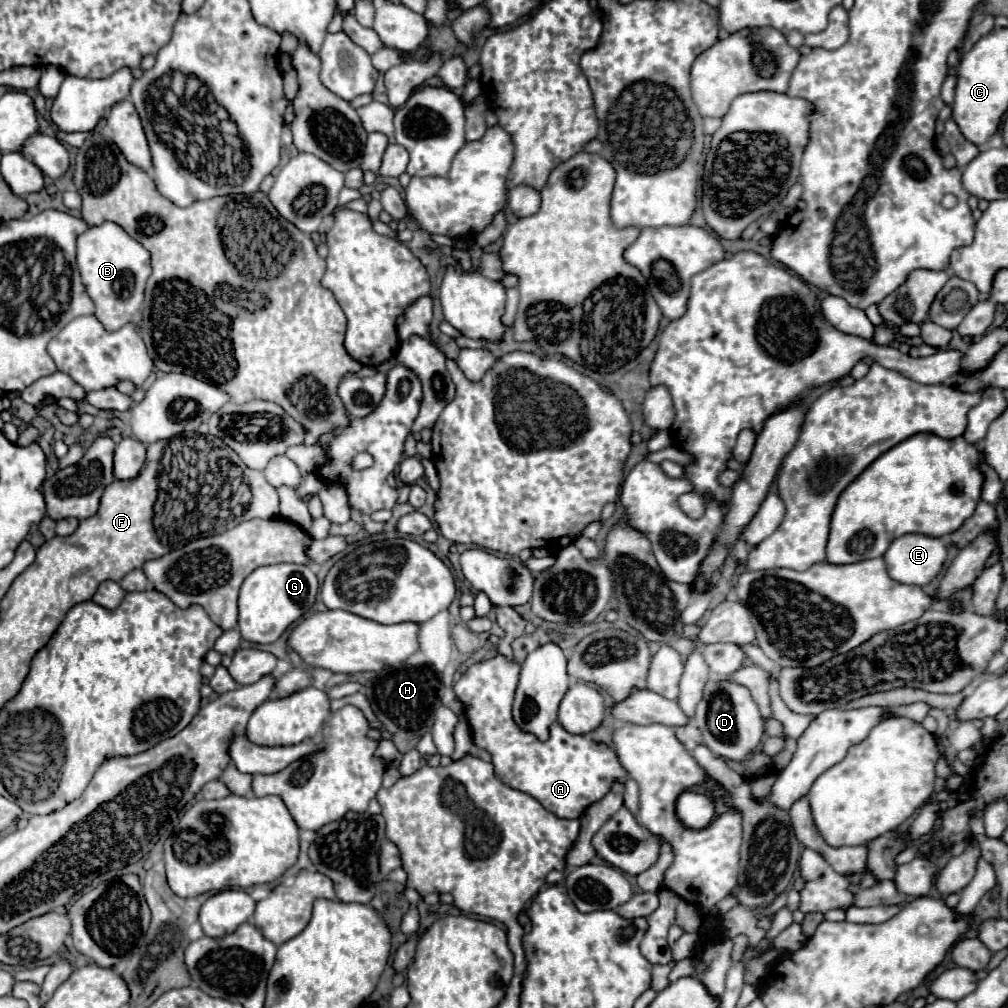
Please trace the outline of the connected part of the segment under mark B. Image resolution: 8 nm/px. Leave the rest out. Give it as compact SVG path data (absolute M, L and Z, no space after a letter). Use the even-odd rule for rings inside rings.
M112 221L88 227L78 235L78 271L86 293L96 305L96 317L108 331L116 331L126 323L140 325L144 285L148 281L148 273L152 273L148 257L150 253Z

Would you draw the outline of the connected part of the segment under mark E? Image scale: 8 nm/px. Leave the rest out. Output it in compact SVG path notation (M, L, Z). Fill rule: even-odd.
M922 533L898 537L884 553L884 561L892 579L920 587L930 583L940 573L946 557L948 547L944 539Z

